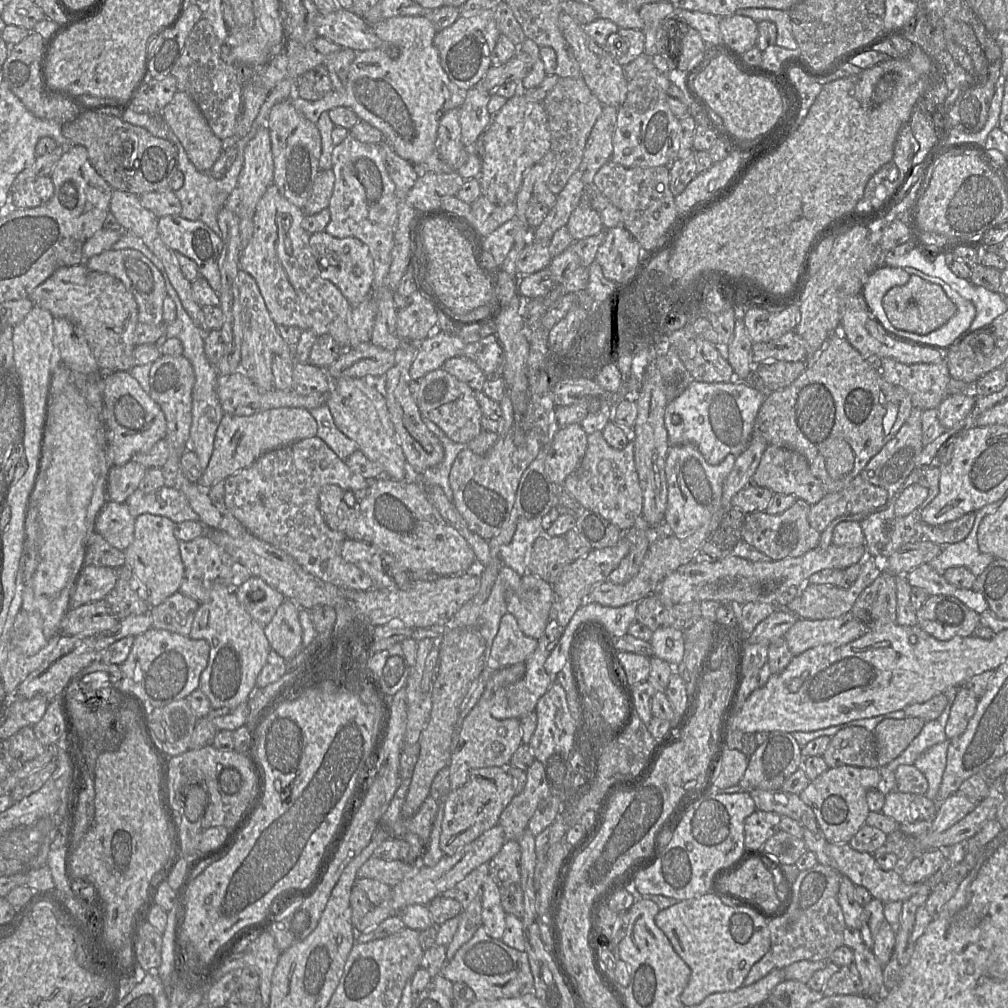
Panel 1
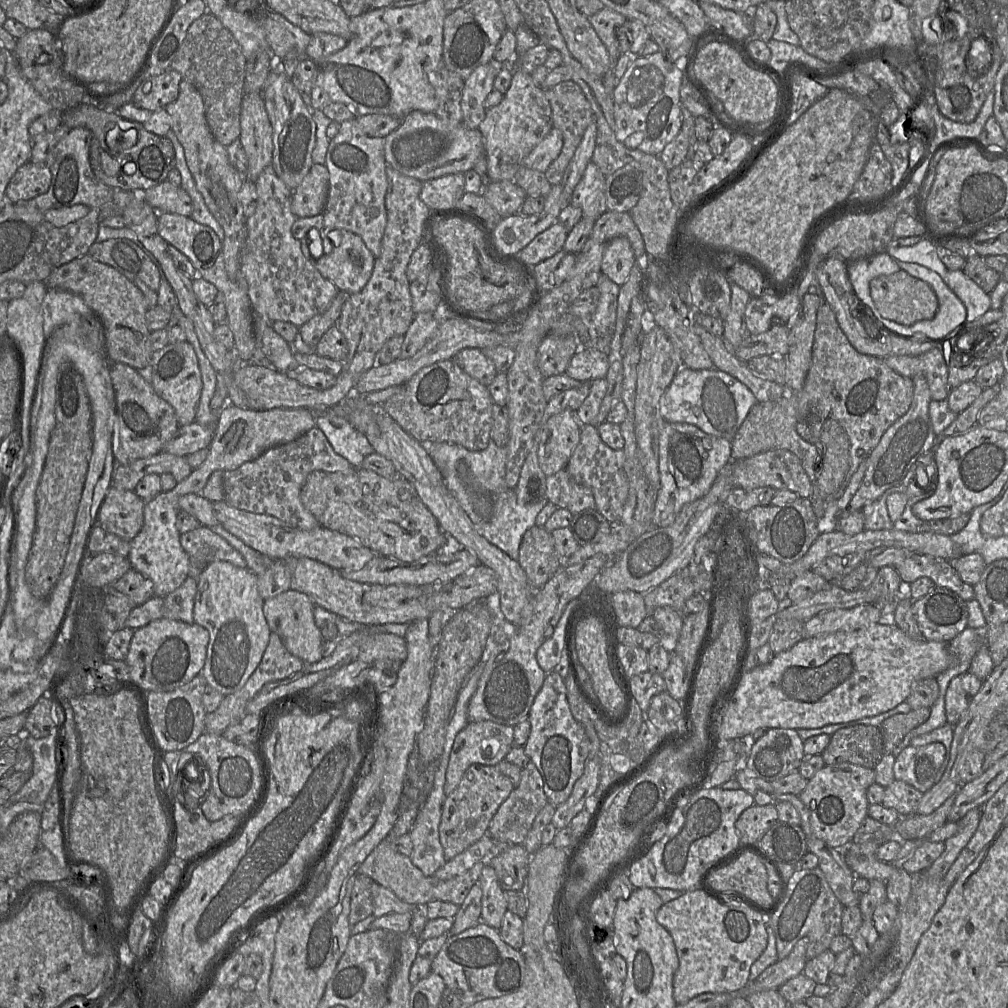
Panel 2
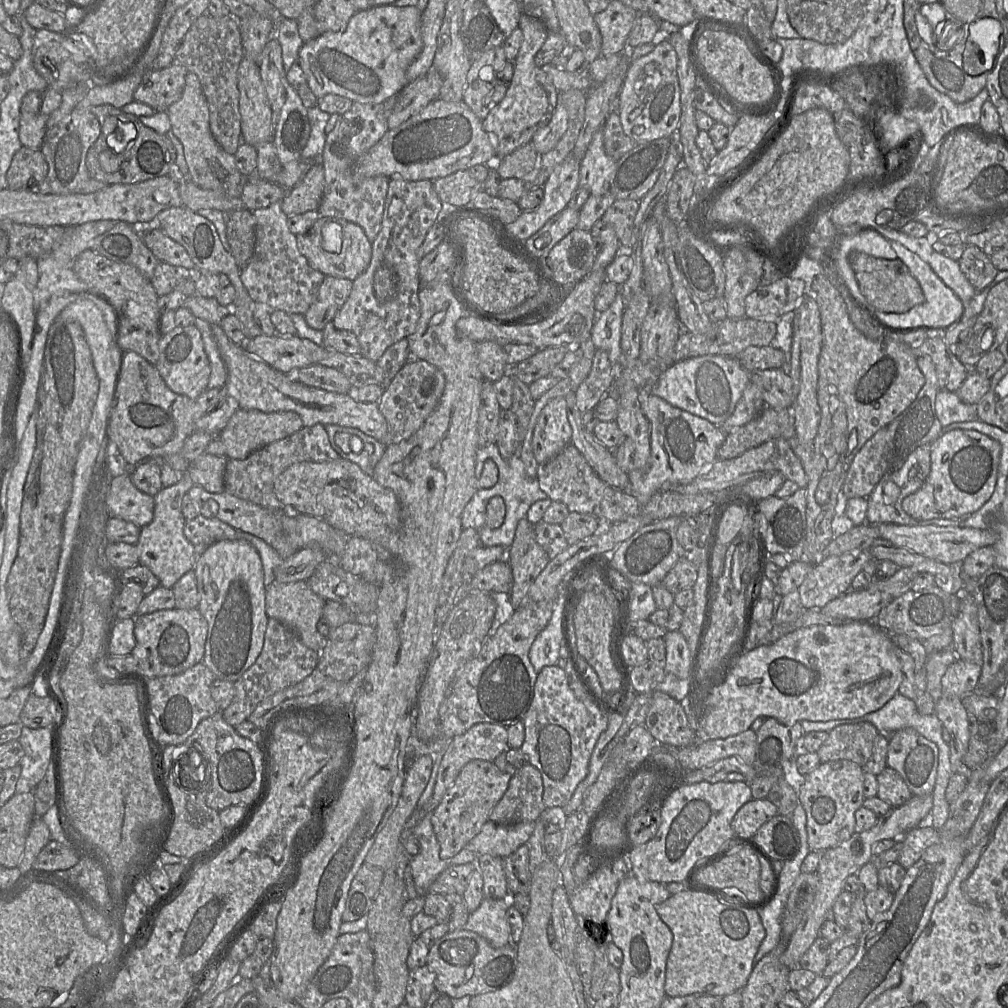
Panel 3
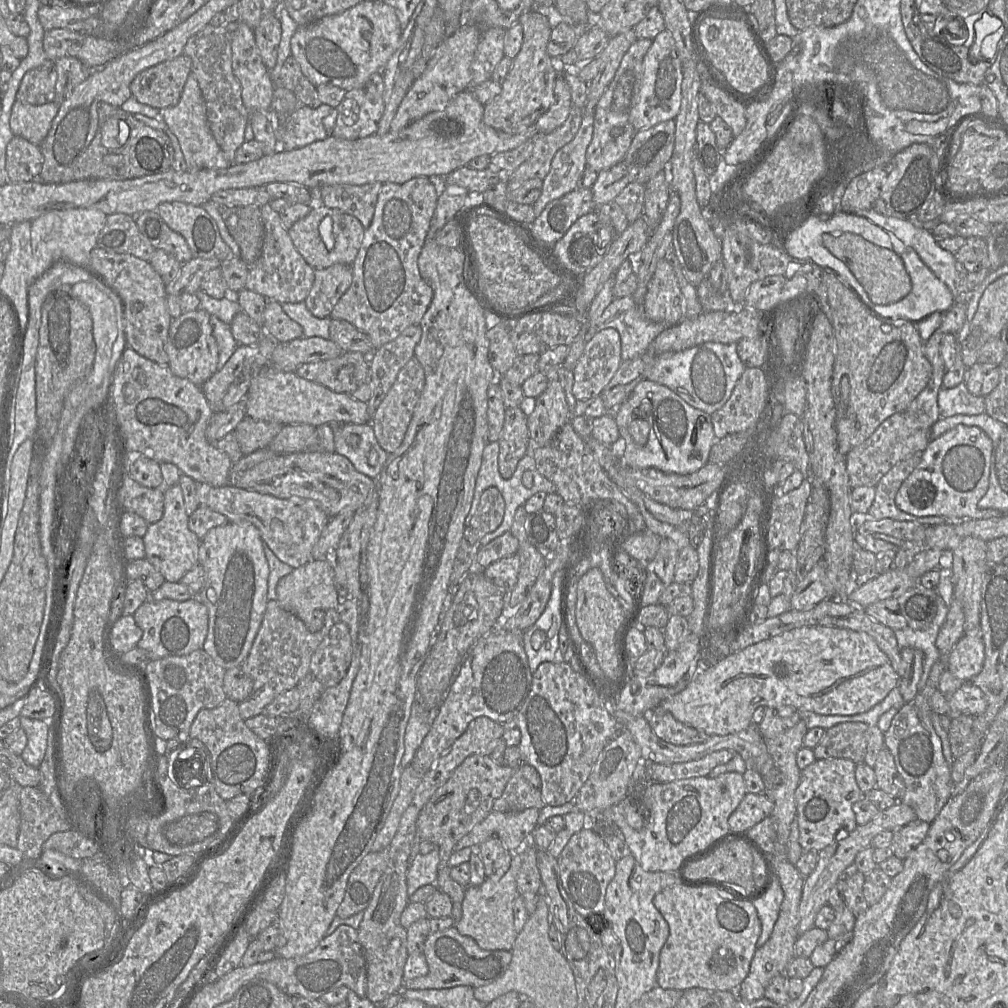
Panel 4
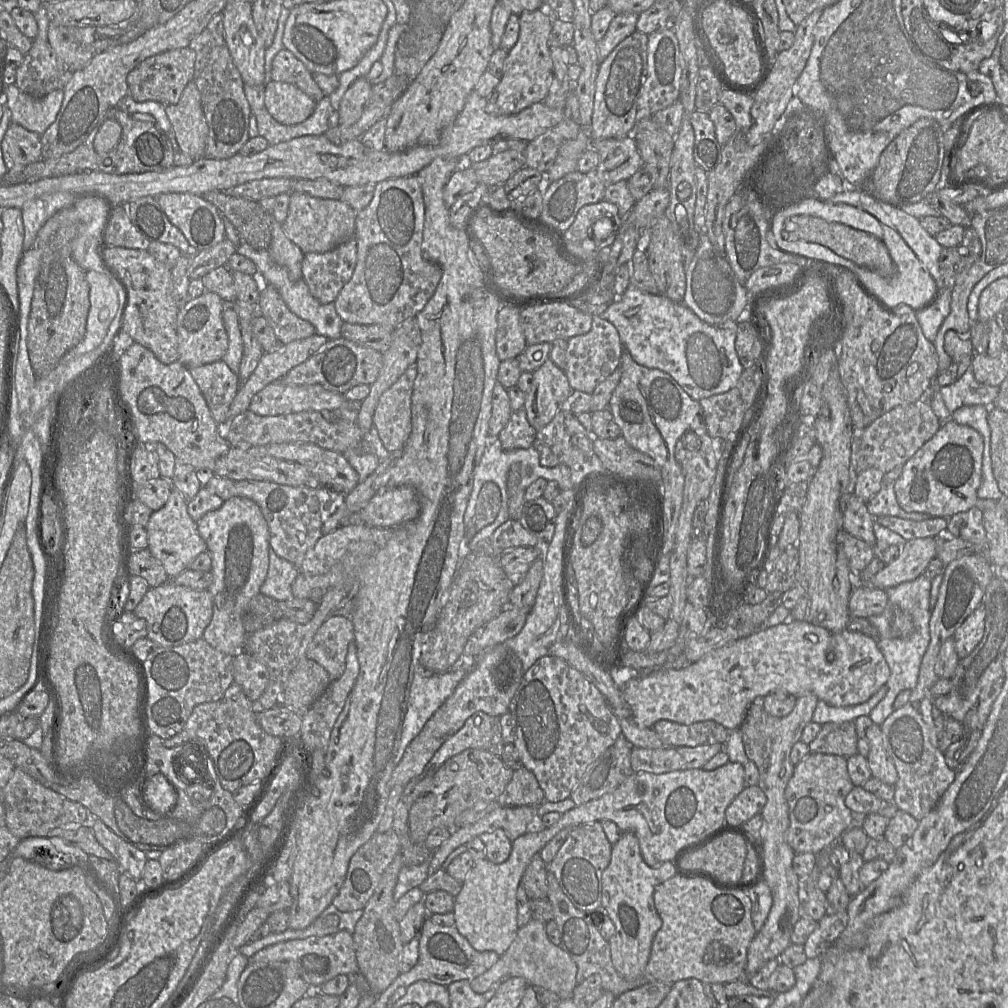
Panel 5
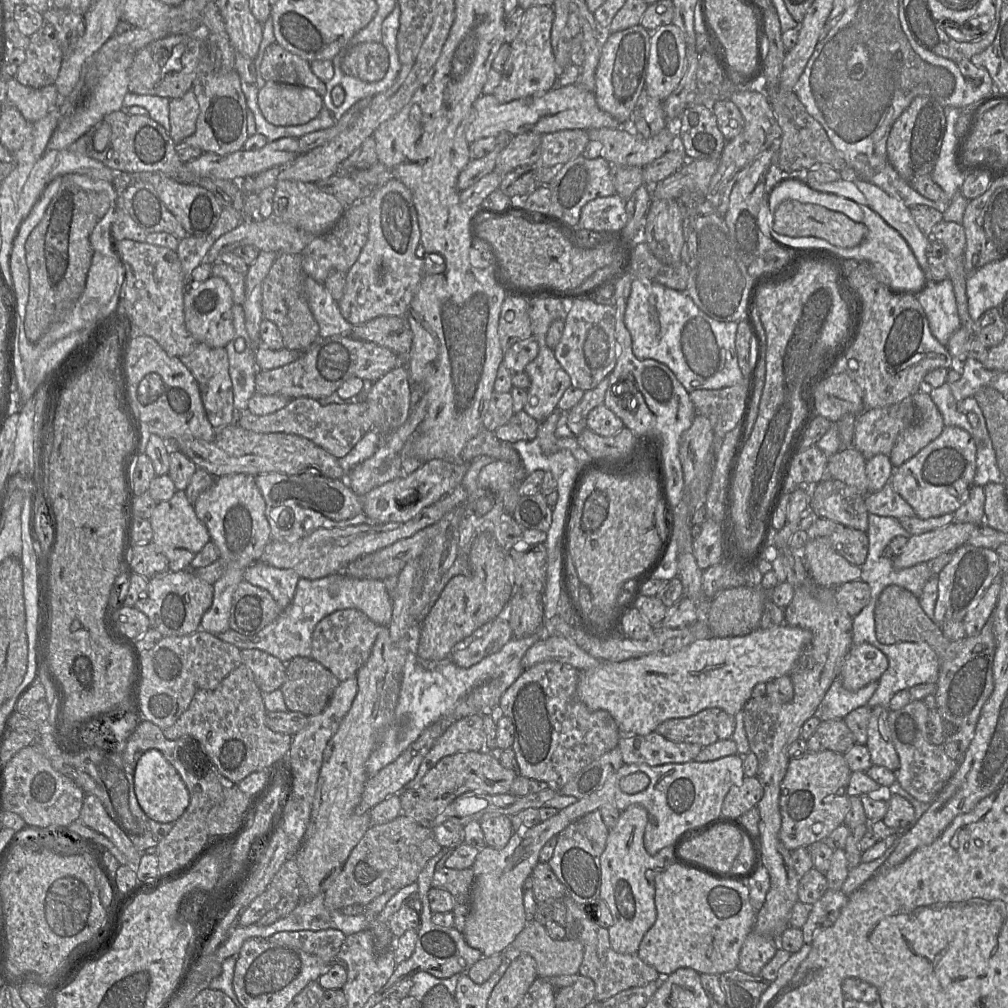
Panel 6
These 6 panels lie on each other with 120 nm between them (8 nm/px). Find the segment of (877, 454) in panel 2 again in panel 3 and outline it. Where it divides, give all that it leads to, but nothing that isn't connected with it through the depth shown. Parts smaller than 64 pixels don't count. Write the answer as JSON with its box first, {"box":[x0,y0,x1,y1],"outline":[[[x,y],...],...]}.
{"box":[881,355,943,475],"outline":[[[927,355],[919,356],[917,365],[925,377],[925,384],[910,406],[887,426],[887,442],[881,459],[884,475],[898,471],[917,447],[931,445],[943,434],[943,427],[935,413],[935,398],[940,390],[935,366]]]}

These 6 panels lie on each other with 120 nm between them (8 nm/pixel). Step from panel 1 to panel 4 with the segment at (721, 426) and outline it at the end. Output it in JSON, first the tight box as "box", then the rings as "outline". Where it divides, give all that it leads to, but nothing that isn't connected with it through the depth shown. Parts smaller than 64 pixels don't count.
{"box":[646,342,745,415],"outline":[[[706,342],[683,351],[661,354],[647,371],[646,379],[668,387],[690,406],[711,415],[730,398],[745,369],[737,354],[737,343]]]}

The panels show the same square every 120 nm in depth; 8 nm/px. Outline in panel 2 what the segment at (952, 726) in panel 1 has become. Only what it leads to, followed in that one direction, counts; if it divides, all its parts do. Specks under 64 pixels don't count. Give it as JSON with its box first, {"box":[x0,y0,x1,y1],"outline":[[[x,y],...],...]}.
{"box":[945,672,983,726],"outline":[[[970,672],[955,676],[945,696],[947,722],[955,726],[967,711],[972,699],[982,688],[983,681]]]}

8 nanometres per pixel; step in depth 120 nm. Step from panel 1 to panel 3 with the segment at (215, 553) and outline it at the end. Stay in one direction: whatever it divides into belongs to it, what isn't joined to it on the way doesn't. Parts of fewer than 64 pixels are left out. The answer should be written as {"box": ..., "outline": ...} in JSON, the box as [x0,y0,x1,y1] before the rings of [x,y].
{"box":[184,514,241,558],"outline":[[[201,514],[186,522],[184,535],[193,544],[197,558],[216,542],[241,539],[241,533],[237,529],[219,519],[206,518]]]}

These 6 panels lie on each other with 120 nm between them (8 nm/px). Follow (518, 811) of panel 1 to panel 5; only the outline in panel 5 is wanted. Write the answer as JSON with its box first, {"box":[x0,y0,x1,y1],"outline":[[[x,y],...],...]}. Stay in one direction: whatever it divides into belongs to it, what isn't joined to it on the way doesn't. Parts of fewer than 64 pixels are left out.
{"box":[496,766,544,807],"outline":[[[523,766],[513,772],[506,788],[496,799],[501,807],[539,806],[544,801],[544,792],[535,775]]]}

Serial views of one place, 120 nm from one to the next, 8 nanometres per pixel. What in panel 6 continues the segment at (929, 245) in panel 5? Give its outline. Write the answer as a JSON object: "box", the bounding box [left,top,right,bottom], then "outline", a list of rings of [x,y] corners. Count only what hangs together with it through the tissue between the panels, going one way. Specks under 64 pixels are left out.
{"box":[854,179,930,282],"outline":[[[857,179],[854,184],[867,199],[867,206],[881,216],[889,226],[904,238],[920,268],[924,271],[927,282],[929,282],[930,273],[926,249],[930,242],[930,237],[923,234],[919,229],[910,213],[910,209],[871,183]]]}

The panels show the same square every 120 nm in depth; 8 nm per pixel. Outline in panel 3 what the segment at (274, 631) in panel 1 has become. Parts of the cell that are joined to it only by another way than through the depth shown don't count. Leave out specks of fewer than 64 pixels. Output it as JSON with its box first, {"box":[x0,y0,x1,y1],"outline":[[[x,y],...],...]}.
{"box":[265,580,326,654],"outline":[[[274,580],[266,587],[265,608],[268,618],[274,618],[283,623],[306,647],[319,654],[326,643],[326,638],[317,630],[317,623],[323,616],[325,603],[326,601],[313,591],[305,580],[290,583]]]}

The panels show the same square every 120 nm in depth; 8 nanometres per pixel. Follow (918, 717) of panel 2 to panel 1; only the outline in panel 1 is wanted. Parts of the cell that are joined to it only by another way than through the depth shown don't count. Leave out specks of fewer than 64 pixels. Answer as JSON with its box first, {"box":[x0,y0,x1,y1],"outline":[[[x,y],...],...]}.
{"box":[874,716,925,767],"outline":[[[908,716],[882,720],[874,730],[879,767],[887,766],[896,759],[919,735],[925,722]]]}

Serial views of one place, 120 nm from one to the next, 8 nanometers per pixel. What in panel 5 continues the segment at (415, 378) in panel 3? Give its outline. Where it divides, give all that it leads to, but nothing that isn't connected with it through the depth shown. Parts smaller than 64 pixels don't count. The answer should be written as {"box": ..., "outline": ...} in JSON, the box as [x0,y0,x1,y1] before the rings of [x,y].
{"box":[373,362,416,453],"outline":[[[414,362],[382,393],[375,407],[373,425],[390,453],[401,452],[411,433],[411,399],[416,375]]]}

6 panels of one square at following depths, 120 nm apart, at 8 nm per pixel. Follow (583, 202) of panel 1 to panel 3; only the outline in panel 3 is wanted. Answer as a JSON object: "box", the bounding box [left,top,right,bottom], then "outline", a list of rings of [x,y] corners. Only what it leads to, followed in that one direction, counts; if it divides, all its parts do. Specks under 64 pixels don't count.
{"box":[579,127,616,195],"outline":[[[601,127],[594,133],[581,160],[579,187],[587,189],[592,195],[603,195],[609,192],[610,178],[616,162],[605,152],[604,131]]]}

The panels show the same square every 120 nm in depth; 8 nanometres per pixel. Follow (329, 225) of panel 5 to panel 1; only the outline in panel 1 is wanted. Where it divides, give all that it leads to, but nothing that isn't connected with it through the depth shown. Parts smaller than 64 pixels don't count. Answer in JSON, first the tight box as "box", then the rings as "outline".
{"box":[309,231,374,307],"outline":[[[323,231],[312,233],[309,245],[322,278],[332,282],[351,307],[359,305],[369,296],[374,280],[374,263],[366,244],[355,237],[335,238]]]}

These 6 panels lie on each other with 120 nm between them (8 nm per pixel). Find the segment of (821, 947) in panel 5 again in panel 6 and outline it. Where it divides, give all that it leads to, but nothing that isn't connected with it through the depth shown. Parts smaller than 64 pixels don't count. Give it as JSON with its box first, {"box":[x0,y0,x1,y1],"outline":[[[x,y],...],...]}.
{"box":[801,889,848,945],"outline":[[[827,889],[824,895],[812,905],[808,919],[801,929],[803,942],[811,945],[818,933],[832,926],[847,900],[848,896],[842,890]]]}

